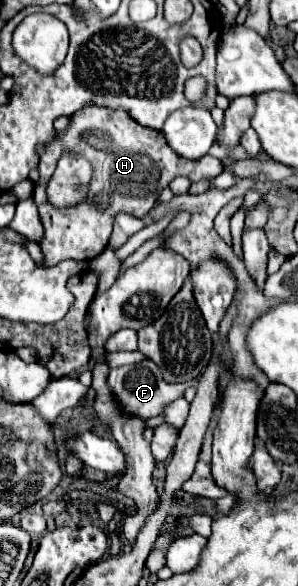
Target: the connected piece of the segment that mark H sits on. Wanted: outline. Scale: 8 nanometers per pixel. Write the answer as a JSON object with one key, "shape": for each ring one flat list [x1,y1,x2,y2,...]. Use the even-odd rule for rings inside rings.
{"shape":[[88,106,78,110,70,118,70,126,60,132,60,136,46,146,40,158,40,180,34,186,34,202,44,224,44,240,40,248,44,252,44,262,56,266,62,260,94,260,104,252,108,238,112,234,112,224,116,214,132,214,144,218,158,200,158,194,176,176,188,176,192,182,200,178,214,178,224,168,218,158,204,156,196,162,180,158,166,142,162,132,140,126,124,110,112,110,104,106],[64,150,74,150,86,156,94,166,94,178,90,182,88,198,70,210,54,208,46,198,46,184,56,170,56,162]]}

